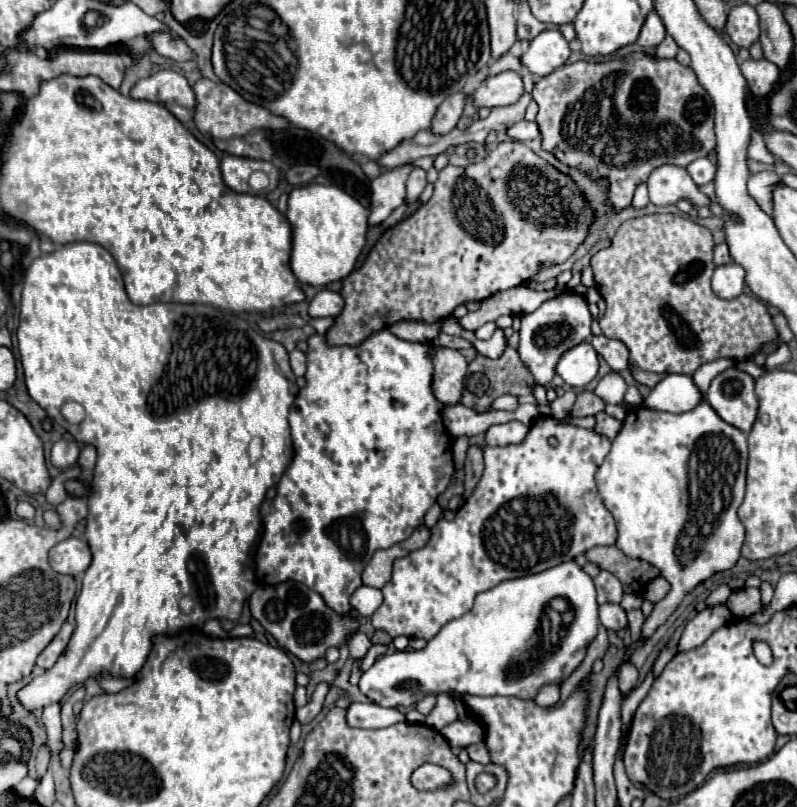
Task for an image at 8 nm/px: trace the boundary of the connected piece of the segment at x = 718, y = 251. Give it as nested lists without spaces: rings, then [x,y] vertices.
[[[727,242],[715,246],[715,256],[713,256],[713,260],[715,260],[717,266],[731,262],[731,254],[729,254],[729,246],[727,246]]]

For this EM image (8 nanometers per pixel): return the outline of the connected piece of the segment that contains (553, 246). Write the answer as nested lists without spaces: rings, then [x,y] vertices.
[[[507,140],[507,142],[501,142],[497,144],[485,158],[485,162],[479,162],[479,164],[473,164],[473,166],[465,166],[465,168],[459,168],[459,166],[445,166],[441,172],[439,172],[439,178],[435,182],[435,192],[431,196],[429,202],[425,202],[415,214],[411,214],[409,218],[401,220],[399,224],[387,228],[383,232],[383,236],[377,240],[377,244],[373,246],[373,250],[369,252],[369,256],[365,258],[363,266],[357,268],[353,274],[349,274],[345,280],[343,280],[343,288],[341,288],[341,296],[345,300],[345,306],[343,306],[343,312],[335,318],[335,324],[329,328],[329,332],[325,334],[327,338],[327,344],[329,346],[357,346],[361,344],[365,338],[369,338],[371,334],[377,334],[385,328],[389,328],[391,324],[395,322],[401,322],[401,320],[423,320],[423,322],[439,322],[439,320],[445,320],[449,318],[457,306],[461,304],[467,304],[471,300],[485,300],[489,298],[491,294],[499,292],[499,290],[507,290],[507,288],[513,288],[513,286],[519,286],[519,284],[525,284],[539,268],[539,264],[557,264],[557,262],[565,262],[573,252],[575,248],[583,242],[585,234],[587,234],[587,226],[591,222],[591,210],[585,202],[585,198],[579,194],[577,186],[573,184],[573,180],[561,172],[557,172],[551,164],[547,164],[545,160],[541,160],[535,152],[531,152],[525,144],[517,142],[517,140]]]

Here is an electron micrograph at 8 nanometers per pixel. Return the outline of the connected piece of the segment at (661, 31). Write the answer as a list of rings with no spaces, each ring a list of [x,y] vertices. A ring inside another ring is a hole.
[[[651,12],[651,14],[647,16],[647,20],[645,20],[643,28],[641,28],[641,34],[639,34],[637,44],[639,44],[639,46],[643,46],[643,48],[659,46],[659,44],[663,42],[665,34],[667,34],[667,30],[665,30],[665,26],[663,26],[663,22],[661,22],[659,14],[657,14],[657,12]]]

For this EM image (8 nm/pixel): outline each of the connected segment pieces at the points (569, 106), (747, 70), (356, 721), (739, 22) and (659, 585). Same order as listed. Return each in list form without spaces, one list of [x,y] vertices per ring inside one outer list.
[[[637,52],[629,58],[609,62],[581,60],[565,64],[561,70],[537,80],[531,94],[539,106],[535,122],[541,132],[543,150],[555,152],[555,158],[561,164],[573,166],[593,180],[607,178],[607,200],[615,214],[623,212],[631,204],[635,188],[641,182],[647,182],[649,174],[661,164],[687,166],[689,162],[711,154],[715,148],[713,102],[699,84],[693,68],[679,64],[675,58],[661,60]]]
[[[751,58],[751,60],[743,62],[741,72],[747,78],[749,90],[759,98],[769,96],[779,82],[779,68],[773,66],[771,62],[767,62],[765,58],[763,60],[753,60]]]
[[[365,702],[365,704],[349,704],[345,720],[351,728],[385,728],[403,722],[405,714],[401,714],[397,708],[383,708],[379,704]]]
[[[741,4],[741,6],[731,8],[729,16],[727,16],[725,32],[737,46],[751,48],[751,44],[759,42],[759,36],[761,36],[757,10],[749,4]]]
[[[659,576],[653,582],[649,582],[649,586],[645,588],[643,598],[649,600],[649,602],[659,602],[667,592],[669,592],[669,582],[663,576]]]

